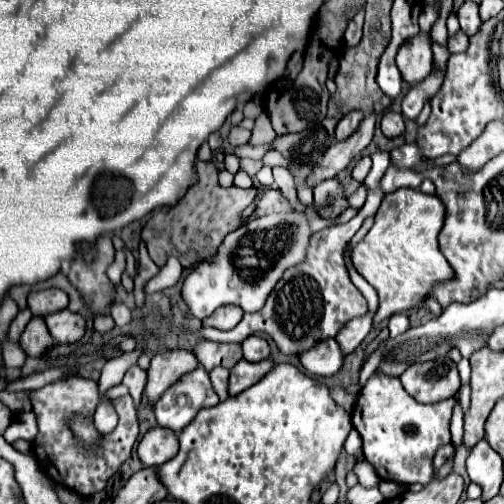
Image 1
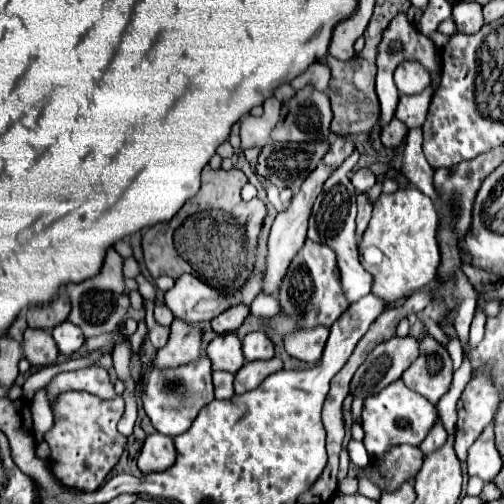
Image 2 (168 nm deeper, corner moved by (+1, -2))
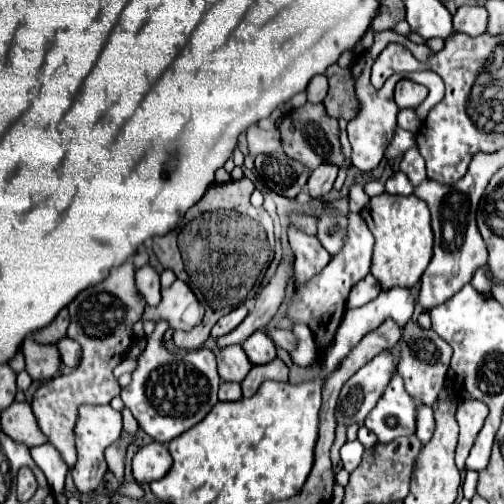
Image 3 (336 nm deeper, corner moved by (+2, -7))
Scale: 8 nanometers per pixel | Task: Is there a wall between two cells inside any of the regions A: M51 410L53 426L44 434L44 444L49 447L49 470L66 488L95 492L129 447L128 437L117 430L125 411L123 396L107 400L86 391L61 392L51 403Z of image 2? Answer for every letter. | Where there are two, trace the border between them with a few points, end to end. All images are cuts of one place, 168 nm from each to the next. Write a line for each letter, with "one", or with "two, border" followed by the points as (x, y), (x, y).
A: one

